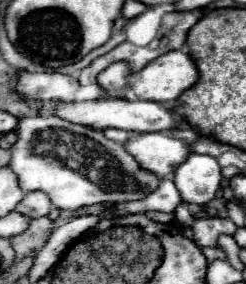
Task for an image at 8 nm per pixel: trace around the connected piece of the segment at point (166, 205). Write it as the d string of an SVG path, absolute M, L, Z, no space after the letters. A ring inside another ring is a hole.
M161 179L159 187L139 199L139 201L125 201L125 203L101 203L101 205L87 205L77 209L77 217L87 217L87 215L109 215L109 213L119 213L119 215L131 215L131 213L147 213L147 211L159 211L159 213L175 213L181 197L177 187L173 185L171 179Z

